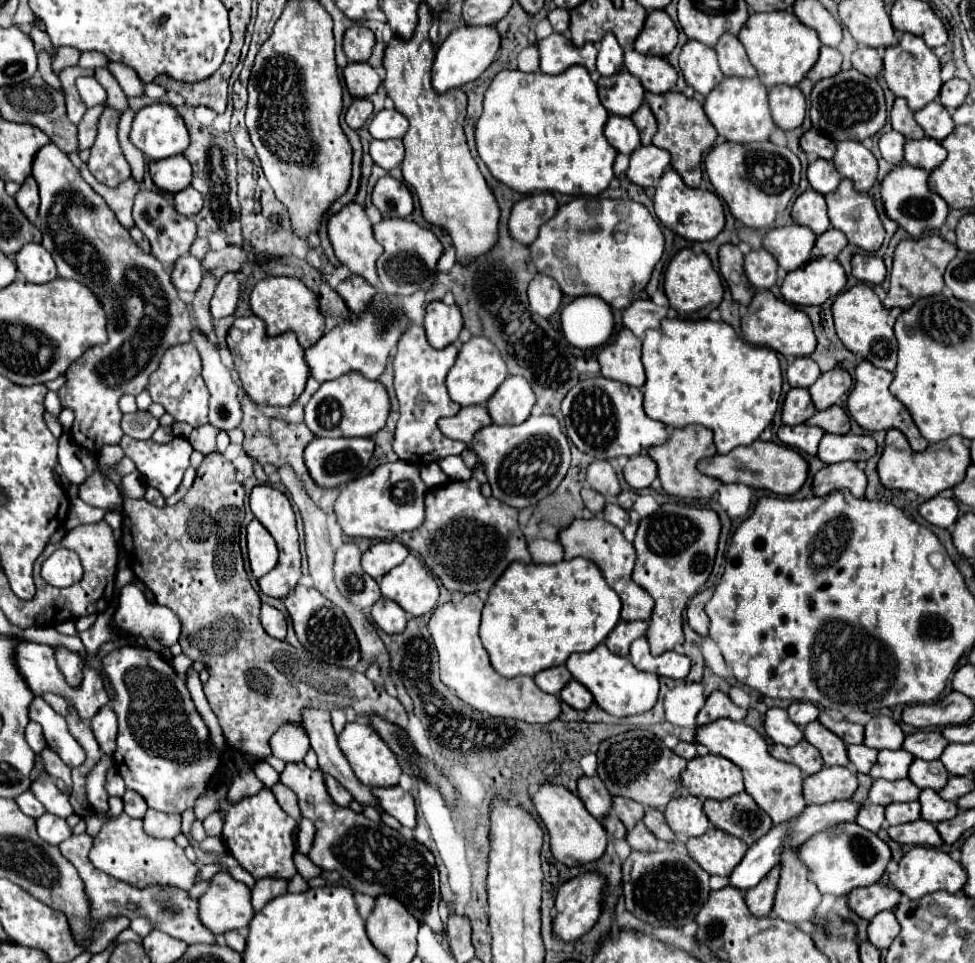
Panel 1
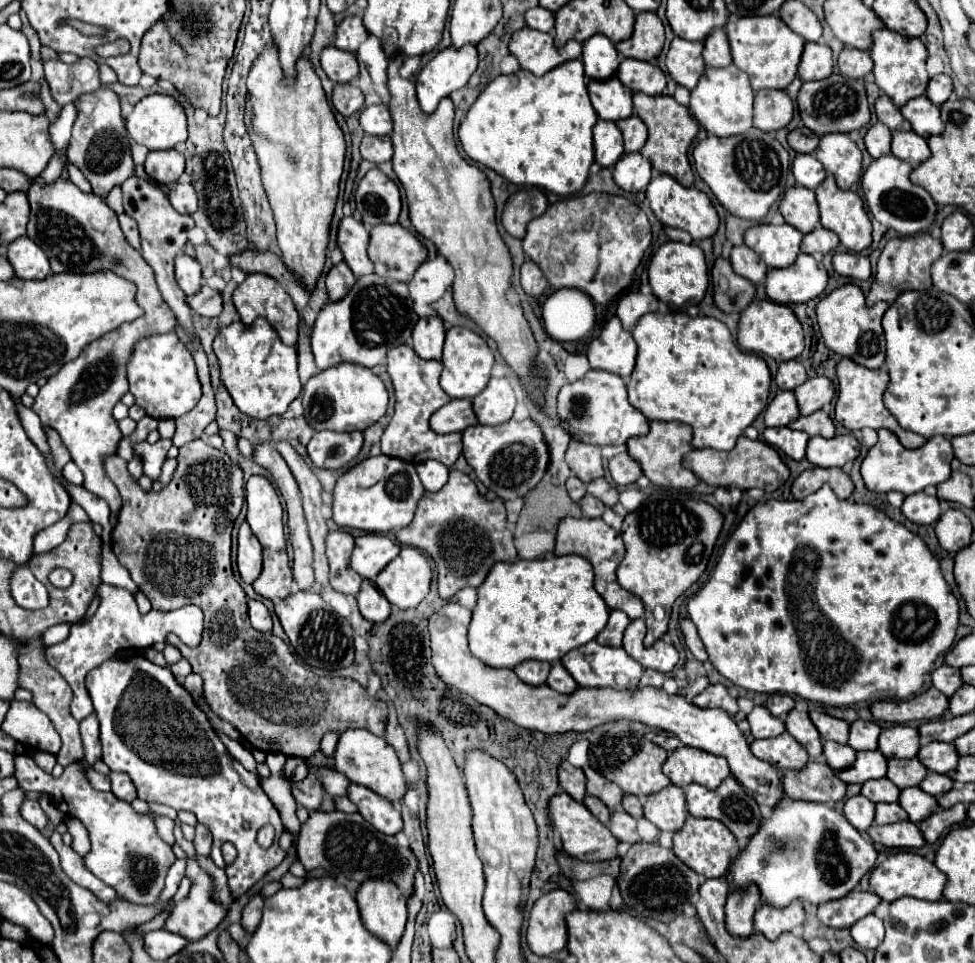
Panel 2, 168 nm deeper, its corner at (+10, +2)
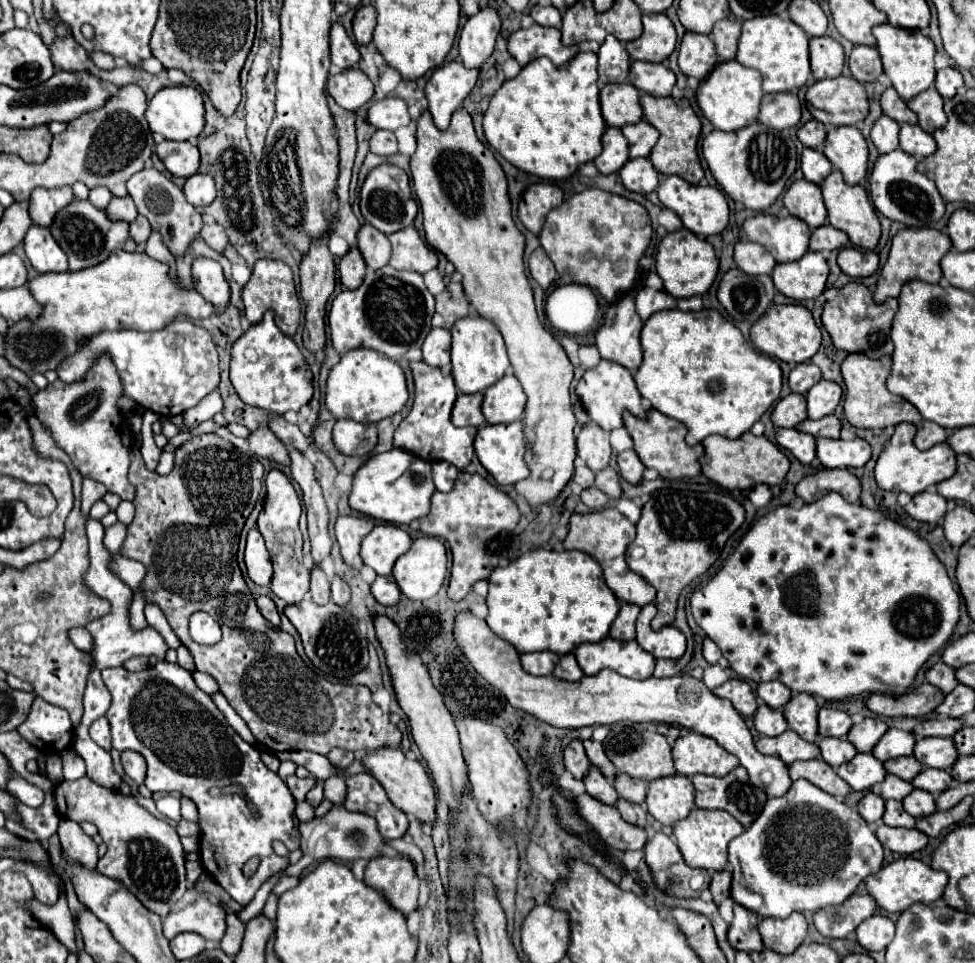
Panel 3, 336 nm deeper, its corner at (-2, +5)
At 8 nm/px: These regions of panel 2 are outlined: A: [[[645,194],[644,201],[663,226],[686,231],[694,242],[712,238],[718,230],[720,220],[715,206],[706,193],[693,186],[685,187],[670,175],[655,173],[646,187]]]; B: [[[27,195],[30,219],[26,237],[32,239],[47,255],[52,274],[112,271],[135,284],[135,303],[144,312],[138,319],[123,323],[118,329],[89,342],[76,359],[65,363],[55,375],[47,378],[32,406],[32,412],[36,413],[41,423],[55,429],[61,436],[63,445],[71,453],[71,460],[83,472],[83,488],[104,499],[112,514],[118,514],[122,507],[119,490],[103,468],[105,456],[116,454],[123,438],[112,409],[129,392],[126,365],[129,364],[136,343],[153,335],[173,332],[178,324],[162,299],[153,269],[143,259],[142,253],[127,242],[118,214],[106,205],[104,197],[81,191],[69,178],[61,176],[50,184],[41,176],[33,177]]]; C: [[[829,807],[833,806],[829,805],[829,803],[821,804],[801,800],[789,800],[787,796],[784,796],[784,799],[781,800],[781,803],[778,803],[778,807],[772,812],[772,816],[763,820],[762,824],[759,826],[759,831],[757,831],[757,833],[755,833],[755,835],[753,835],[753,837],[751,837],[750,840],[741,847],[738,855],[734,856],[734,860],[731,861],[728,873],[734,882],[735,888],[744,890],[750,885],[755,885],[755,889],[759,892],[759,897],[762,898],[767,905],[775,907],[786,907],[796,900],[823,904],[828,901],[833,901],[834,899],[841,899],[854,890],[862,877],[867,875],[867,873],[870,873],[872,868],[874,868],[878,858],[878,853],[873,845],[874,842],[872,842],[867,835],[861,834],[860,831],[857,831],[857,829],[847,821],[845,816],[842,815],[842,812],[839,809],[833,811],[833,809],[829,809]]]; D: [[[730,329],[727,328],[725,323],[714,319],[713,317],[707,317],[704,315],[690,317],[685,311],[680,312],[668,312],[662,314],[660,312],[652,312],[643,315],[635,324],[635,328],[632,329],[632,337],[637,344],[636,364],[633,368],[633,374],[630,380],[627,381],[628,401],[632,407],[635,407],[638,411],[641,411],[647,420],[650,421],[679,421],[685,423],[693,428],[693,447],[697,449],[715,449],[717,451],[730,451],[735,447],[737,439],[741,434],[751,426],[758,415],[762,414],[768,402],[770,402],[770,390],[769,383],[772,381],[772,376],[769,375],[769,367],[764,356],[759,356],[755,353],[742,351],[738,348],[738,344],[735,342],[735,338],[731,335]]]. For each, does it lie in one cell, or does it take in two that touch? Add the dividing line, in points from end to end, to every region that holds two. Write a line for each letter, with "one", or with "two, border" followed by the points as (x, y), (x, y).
A: one
B: one
C: one
D: one

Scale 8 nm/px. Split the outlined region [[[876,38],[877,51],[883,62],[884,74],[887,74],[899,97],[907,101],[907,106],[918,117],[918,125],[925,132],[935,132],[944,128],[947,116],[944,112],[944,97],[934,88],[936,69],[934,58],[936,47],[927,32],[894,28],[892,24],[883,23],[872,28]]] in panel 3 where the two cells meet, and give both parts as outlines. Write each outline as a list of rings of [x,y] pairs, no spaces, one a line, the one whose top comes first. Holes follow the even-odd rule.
[[[883,23],[873,27],[872,34],[876,38],[877,51],[883,62],[884,74],[887,74],[893,84],[892,87],[901,99],[911,100],[914,96],[921,95],[921,92],[934,87],[936,47],[927,32],[894,28],[892,24]]]
[[[930,87],[907,101],[907,106],[918,117],[918,125],[925,132],[935,132],[938,128],[944,128],[947,116],[944,112],[944,97],[941,97],[937,89]]]

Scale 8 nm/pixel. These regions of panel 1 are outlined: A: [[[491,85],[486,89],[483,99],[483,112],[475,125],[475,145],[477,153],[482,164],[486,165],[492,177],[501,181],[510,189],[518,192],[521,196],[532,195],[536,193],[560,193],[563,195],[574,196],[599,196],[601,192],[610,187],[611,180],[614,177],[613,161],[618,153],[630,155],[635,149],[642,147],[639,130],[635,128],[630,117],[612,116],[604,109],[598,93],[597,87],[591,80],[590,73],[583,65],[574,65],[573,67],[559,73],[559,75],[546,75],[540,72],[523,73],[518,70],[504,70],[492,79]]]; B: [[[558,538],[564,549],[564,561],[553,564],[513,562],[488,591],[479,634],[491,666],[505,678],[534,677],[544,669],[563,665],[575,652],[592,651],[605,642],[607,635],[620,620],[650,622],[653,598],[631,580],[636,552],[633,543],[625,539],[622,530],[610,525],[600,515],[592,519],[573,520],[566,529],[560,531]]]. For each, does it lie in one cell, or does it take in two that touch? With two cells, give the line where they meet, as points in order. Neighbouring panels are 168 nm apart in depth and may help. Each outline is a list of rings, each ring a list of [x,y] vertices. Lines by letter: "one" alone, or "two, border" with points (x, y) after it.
A: two, border (611, 115), (603, 125), (602, 134), (617, 153)
B: two, border (564, 560), (582, 556), (597, 566), (606, 584), (618, 596), (620, 619)

